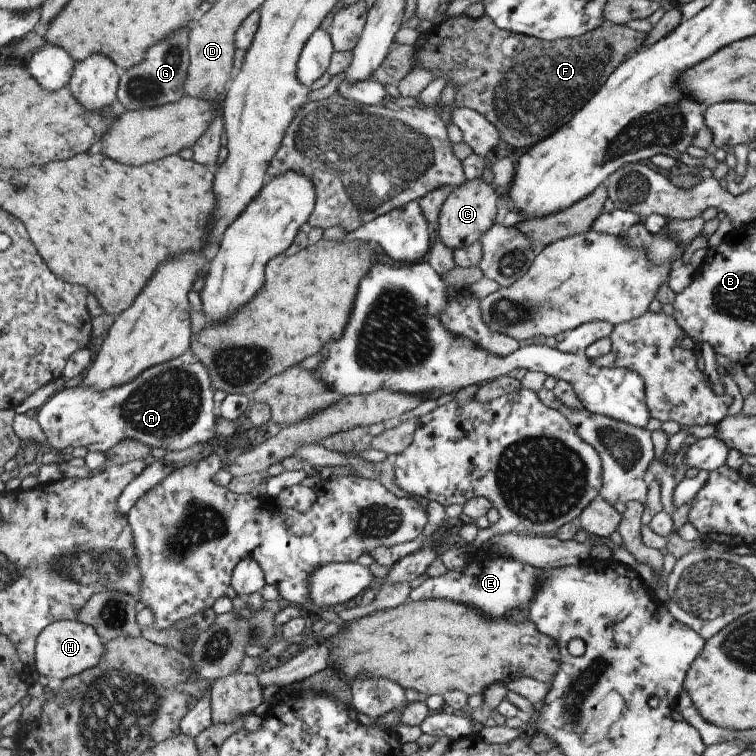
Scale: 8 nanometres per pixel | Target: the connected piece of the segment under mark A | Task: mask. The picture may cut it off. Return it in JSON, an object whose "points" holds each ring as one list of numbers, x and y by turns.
{"points":[[190,350,179,359,162,363,143,372,136,380,108,390,82,385,65,388,43,406,37,419,52,446,62,450,67,446,86,446,92,452,108,454,117,444,125,440,139,440,148,446,167,451,183,451,199,444,212,442,217,436,220,417,216,414,216,388,212,386,212,375,207,366]]}

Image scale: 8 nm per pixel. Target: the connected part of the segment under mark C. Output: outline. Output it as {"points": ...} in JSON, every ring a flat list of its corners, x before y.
{"points":[[482,177,457,187,443,206,436,234,447,245,450,245,450,248,461,249,472,246,482,240,484,234,496,226,494,224,496,224,498,212,500,212,498,200,500,200,498,190]]}

